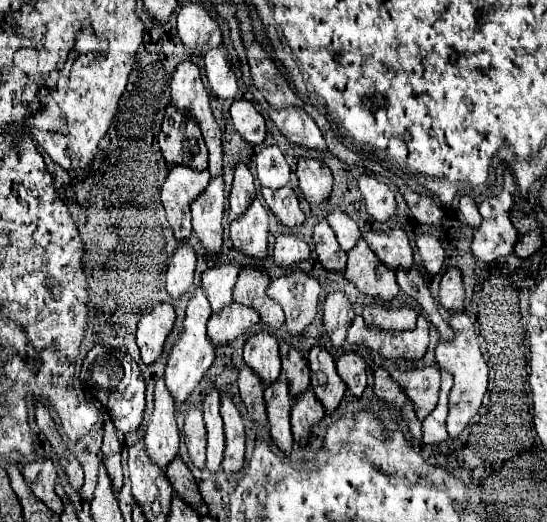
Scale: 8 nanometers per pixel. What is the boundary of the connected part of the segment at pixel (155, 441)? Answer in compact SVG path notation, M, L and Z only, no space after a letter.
M162 379L156 381L154 391L154 413L150 417L146 435L146 451L152 463L160 471L166 471L168 463L178 455L178 427L176 427L176 407L172 395Z

